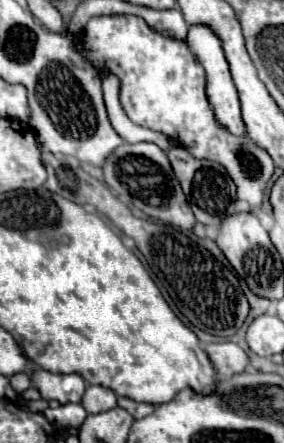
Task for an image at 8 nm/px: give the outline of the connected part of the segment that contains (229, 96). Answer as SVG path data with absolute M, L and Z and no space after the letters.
M192 24L188 28L188 38L186 38L194 58L204 66L204 72L206 72L206 96L210 98L210 104L214 106L214 112L216 112L216 120L226 126L232 134L246 134L244 130L244 122L242 122L242 116L240 116L240 102L238 102L238 92L236 92L236 86L230 78L230 70L228 70L228 62L226 62L226 56L224 56L224 50L222 50L222 42L220 38L214 34L214 30L210 26L204 26L204 24Z

